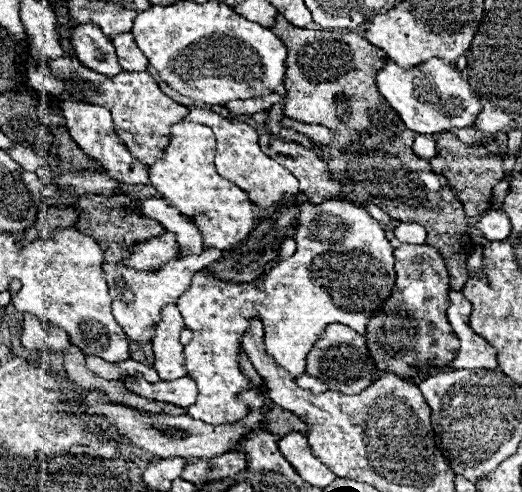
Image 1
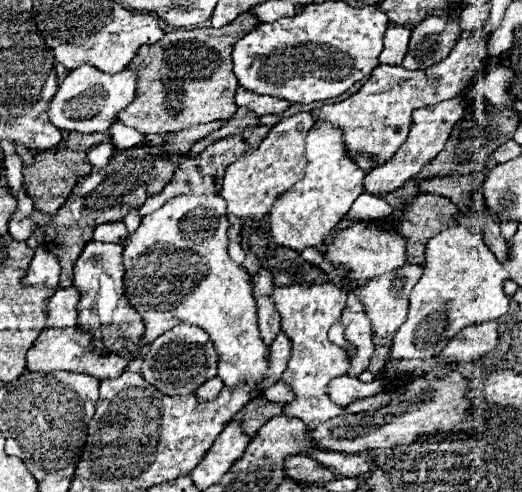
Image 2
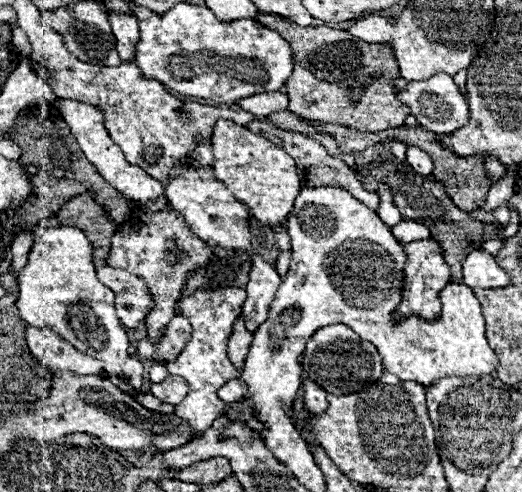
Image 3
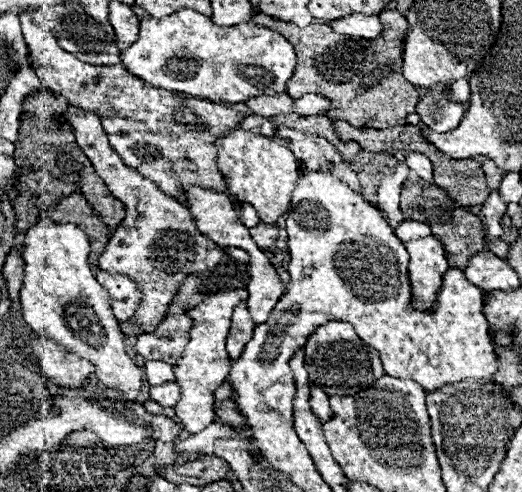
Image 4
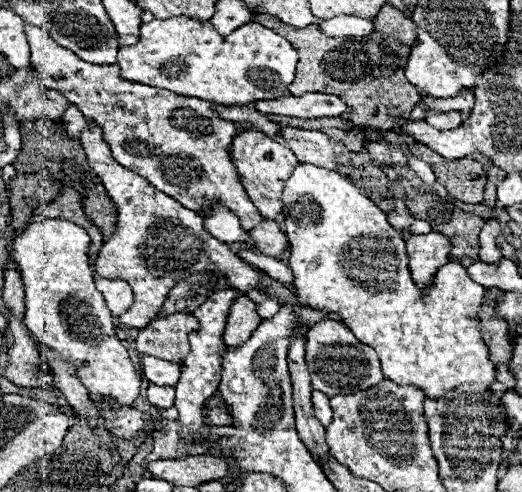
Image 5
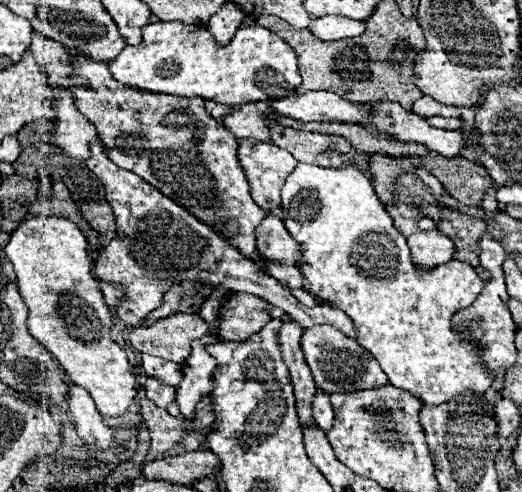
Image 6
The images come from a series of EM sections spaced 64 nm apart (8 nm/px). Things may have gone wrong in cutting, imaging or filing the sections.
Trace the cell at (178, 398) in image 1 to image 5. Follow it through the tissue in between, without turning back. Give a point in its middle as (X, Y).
(163, 397)

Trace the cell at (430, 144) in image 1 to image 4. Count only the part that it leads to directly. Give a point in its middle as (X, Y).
(419, 163)

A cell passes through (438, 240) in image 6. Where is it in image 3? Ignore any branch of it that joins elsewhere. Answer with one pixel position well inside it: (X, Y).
(426, 273)

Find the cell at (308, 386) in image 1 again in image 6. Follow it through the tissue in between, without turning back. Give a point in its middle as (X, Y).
(324, 416)

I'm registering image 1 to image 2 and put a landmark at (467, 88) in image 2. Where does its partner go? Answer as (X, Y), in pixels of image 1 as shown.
(54, 88)

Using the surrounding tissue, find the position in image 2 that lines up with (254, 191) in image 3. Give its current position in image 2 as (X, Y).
(267, 191)

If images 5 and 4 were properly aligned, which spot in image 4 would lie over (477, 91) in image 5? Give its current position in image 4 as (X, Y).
(477, 91)

